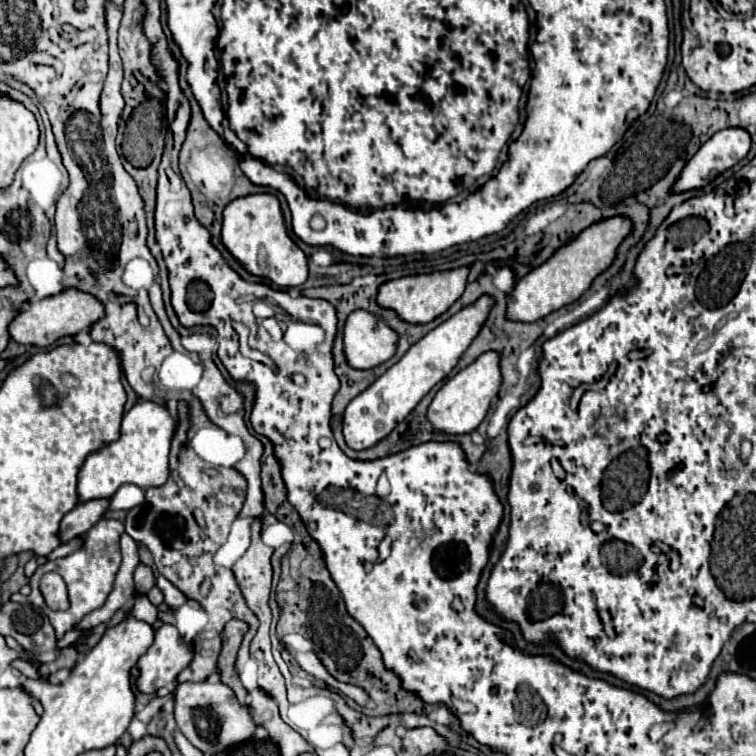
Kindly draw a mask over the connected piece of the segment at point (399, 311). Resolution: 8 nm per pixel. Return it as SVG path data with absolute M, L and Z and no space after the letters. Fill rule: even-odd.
M460 267L460 269L452 269L452 271L442 271L442 273L436 271L430 275L412 275L412 277L386 281L378 289L376 303L384 309L396 311L396 315L406 323L422 325L422 323L434 321L438 315L448 311L448 307L464 293L468 271L470 271L468 267Z

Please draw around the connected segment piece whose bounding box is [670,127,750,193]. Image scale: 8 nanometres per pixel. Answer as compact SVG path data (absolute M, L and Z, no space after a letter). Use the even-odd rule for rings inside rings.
M730 127L730 129L722 129L722 131L714 133L696 151L696 155L684 165L682 173L678 175L678 179L670 187L670 193L684 193L684 191L690 191L690 189L702 189L712 179L716 179L720 173L724 173L726 169L730 169L732 165L736 165L740 159L744 159L746 153L748 153L748 149L750 149L750 135L748 135L748 131L744 131L740 127Z

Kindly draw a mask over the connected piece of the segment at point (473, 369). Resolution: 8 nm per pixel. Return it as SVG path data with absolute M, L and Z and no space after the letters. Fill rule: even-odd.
M484 353L484 357L478 357L472 365L464 367L458 375L448 379L438 393L434 395L426 419L434 433L450 433L450 435L464 435L472 433L482 419L486 417L492 399L498 395L500 389L500 361L496 361L496 353Z

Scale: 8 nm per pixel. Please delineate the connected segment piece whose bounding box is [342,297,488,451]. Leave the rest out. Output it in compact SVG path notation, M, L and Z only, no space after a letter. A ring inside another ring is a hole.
M484 297L484 301L476 301L476 305L468 305L468 309L462 309L460 313L452 315L448 321L432 329L428 335L416 341L398 363L394 363L384 375L380 375L368 389L356 395L348 403L342 417L342 433L346 445L356 451L374 447L396 427L396 423L404 421L406 415L420 403L420 399L438 381L450 375L464 349L468 349L468 345L472 343L472 337L476 337L476 329L484 325L484 317L488 317L488 297Z

